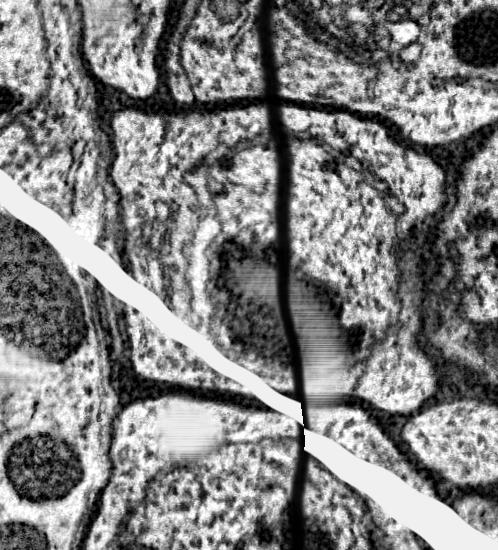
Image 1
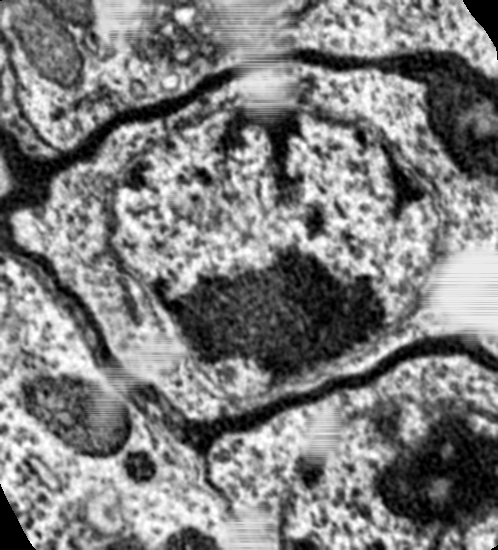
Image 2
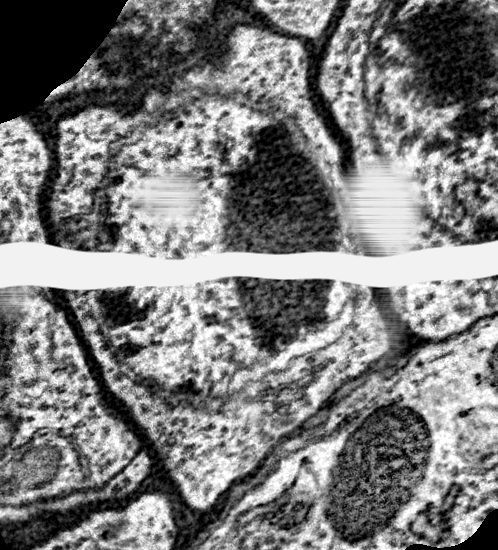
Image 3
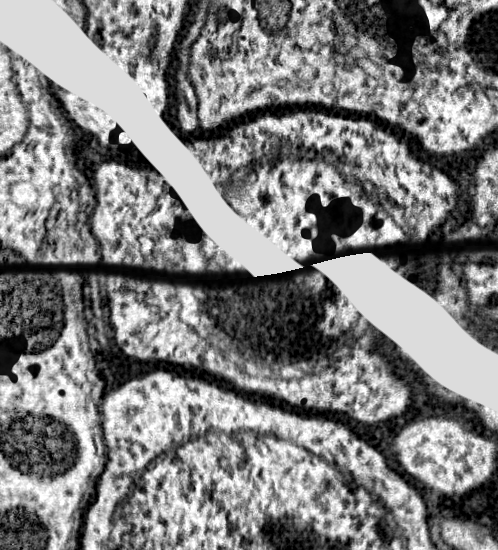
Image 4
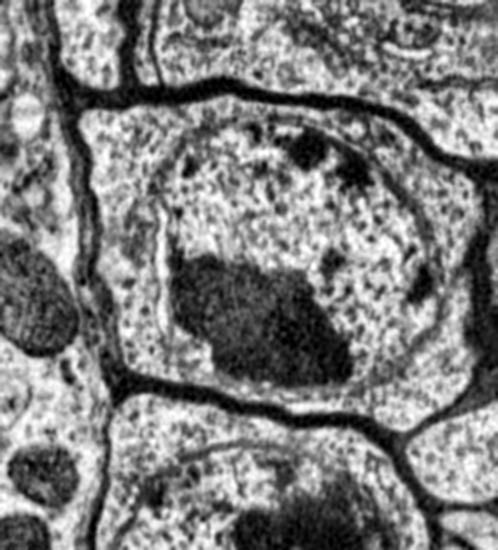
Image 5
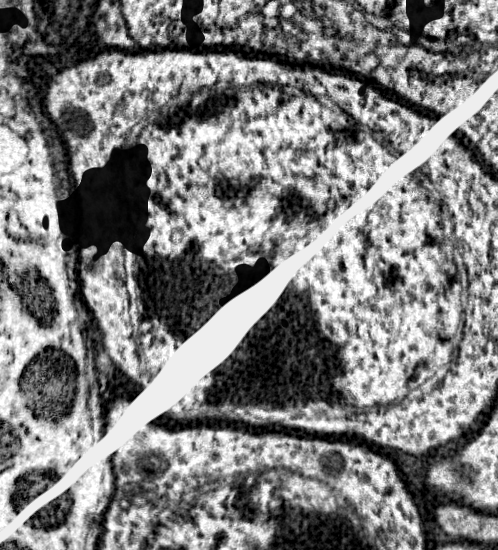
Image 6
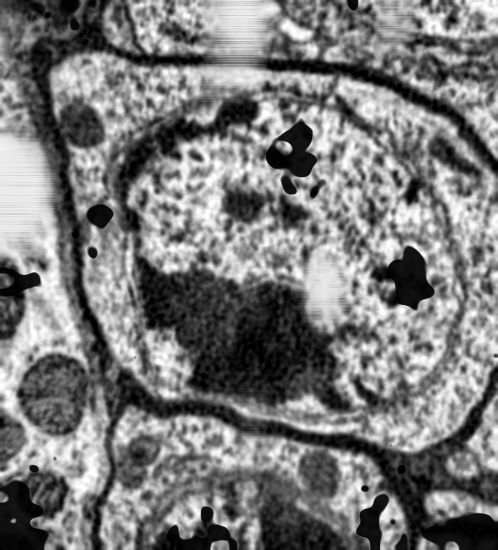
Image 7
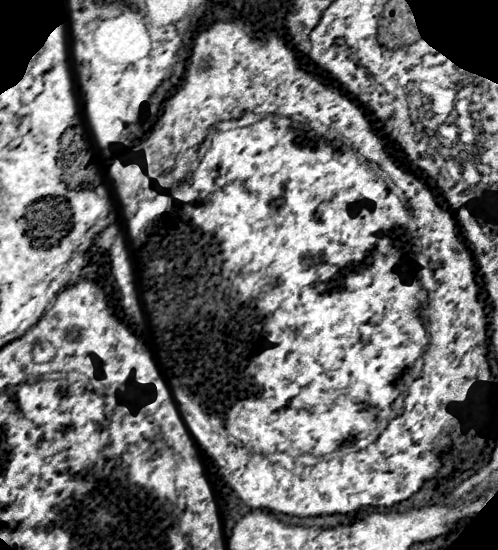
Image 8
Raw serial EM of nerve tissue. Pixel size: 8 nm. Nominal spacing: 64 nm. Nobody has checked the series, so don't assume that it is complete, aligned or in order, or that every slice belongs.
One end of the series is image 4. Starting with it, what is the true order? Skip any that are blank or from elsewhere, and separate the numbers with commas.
4, 1, 3, 5, 2, 8, 6, 7

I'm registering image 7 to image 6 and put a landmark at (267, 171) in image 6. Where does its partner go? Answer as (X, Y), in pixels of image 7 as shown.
(269, 186)

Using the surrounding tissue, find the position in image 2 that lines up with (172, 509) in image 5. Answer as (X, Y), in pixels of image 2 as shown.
(309, 514)

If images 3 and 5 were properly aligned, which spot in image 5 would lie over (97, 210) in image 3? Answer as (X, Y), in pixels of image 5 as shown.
(365, 169)

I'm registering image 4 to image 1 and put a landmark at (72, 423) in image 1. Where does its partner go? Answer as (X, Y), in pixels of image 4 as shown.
(61, 411)

